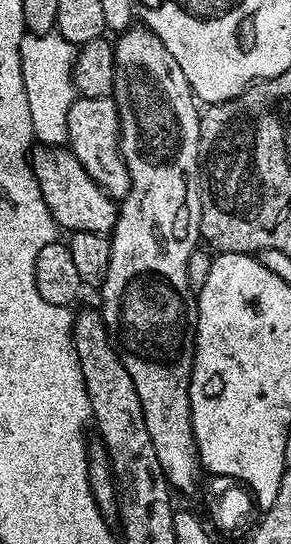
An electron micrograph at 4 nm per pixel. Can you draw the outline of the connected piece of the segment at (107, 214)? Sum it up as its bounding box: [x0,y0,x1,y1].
[30,144,118,234]

